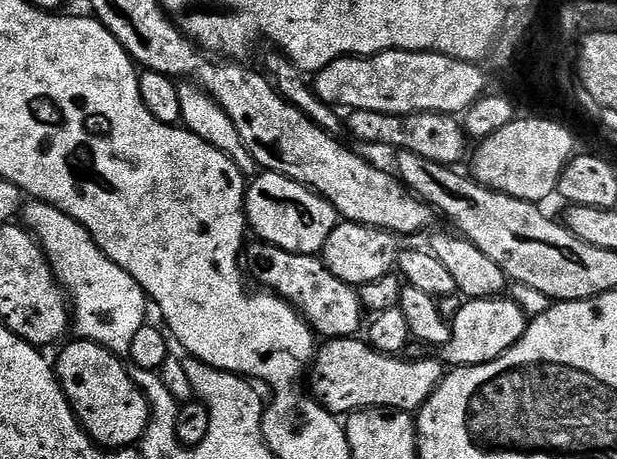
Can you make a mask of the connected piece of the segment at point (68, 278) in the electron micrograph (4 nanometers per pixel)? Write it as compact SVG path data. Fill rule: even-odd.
M32 200L22 210L21 217L27 220L26 228L47 256L59 286L67 291L74 334L80 340L97 342L120 357L128 356L134 336L146 324L149 299L137 279L133 279L129 271L117 267L66 208L59 208L58 204L47 205L44 201Z

